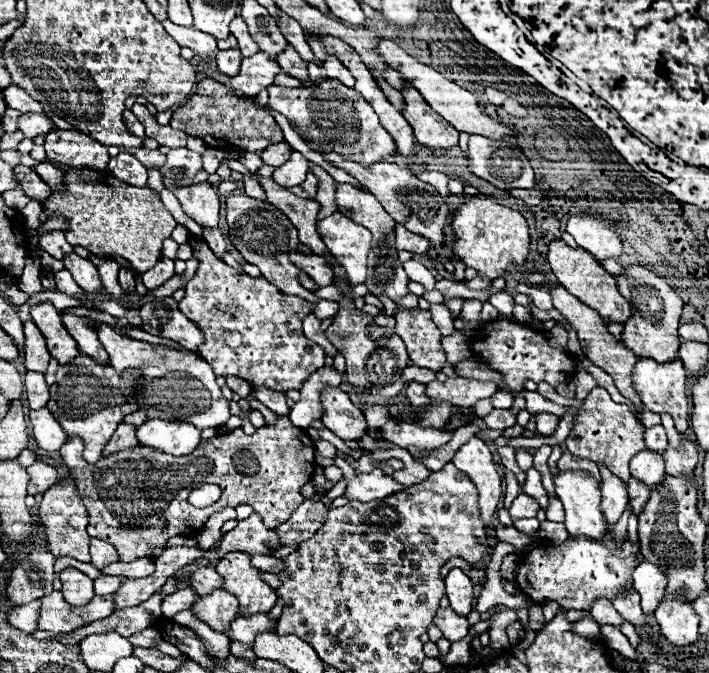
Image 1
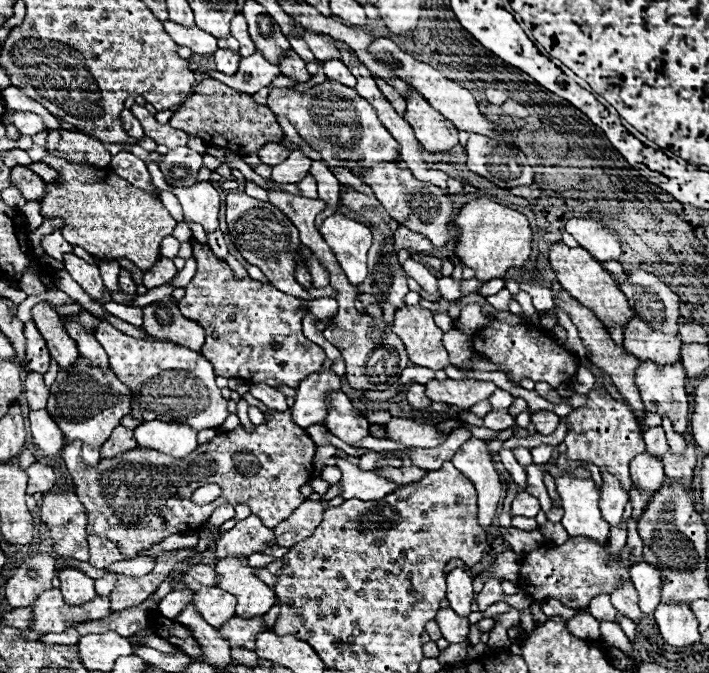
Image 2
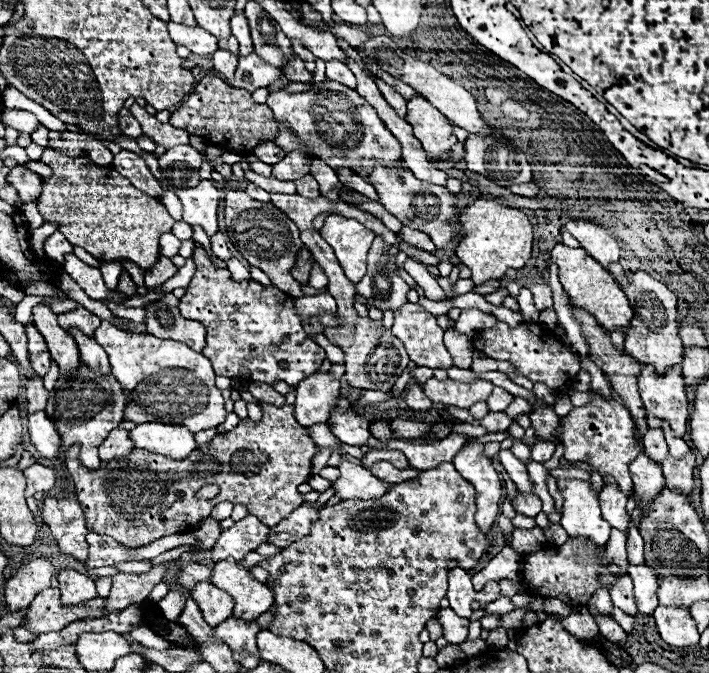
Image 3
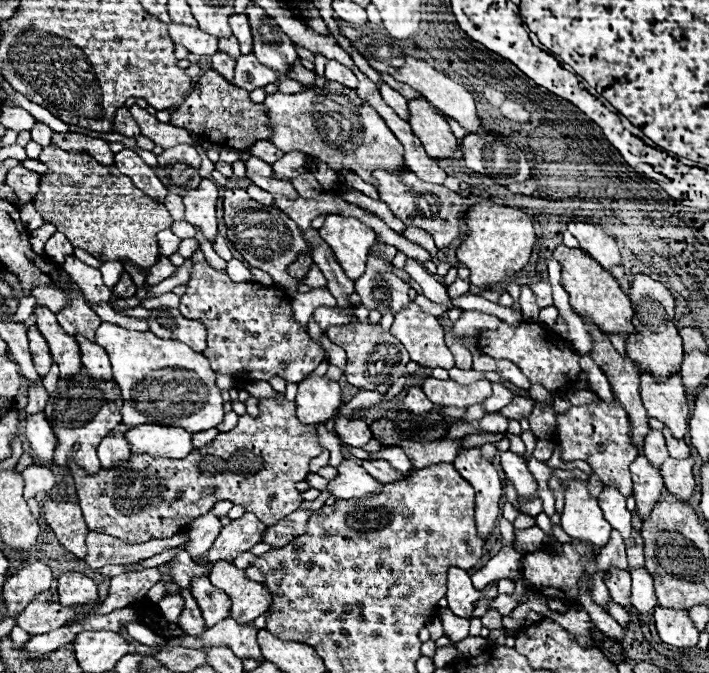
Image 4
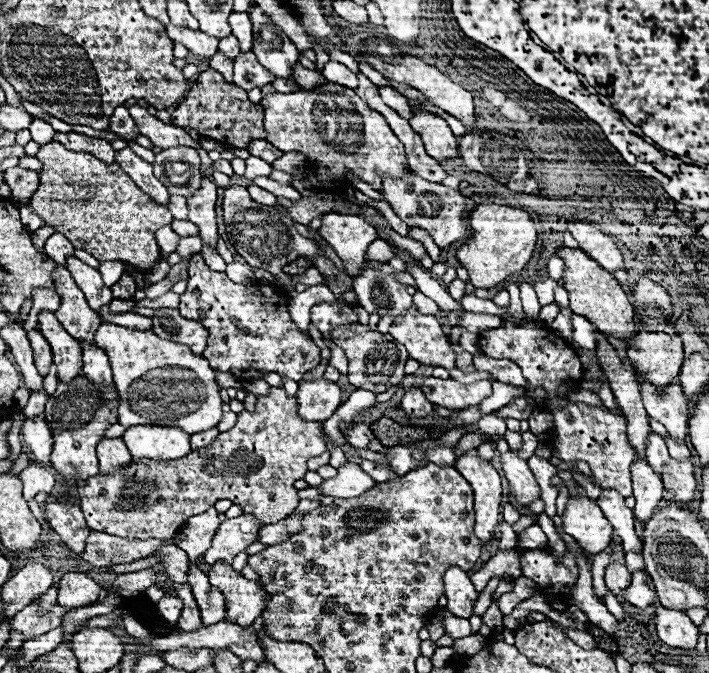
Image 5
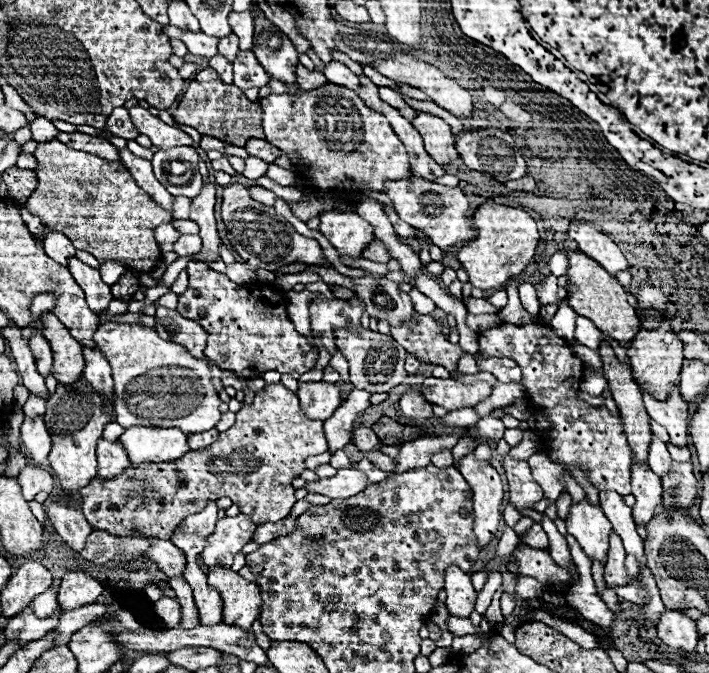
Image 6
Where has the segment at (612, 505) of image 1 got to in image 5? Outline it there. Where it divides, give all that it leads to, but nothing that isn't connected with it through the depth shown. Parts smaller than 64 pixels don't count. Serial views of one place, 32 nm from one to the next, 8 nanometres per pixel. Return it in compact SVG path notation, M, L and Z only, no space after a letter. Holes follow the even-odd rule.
M602 490L598 498L598 506L604 516L612 522L614 532L622 538L622 546L626 552L642 552L642 542L634 532L634 516L632 510L624 504L624 496L612 490Z

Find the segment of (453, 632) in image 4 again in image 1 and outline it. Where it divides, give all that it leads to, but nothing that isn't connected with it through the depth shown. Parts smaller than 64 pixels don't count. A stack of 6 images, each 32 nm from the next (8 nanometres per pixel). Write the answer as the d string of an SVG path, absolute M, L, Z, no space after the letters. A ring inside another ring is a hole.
M440 608L434 616L434 624L442 630L444 638L448 638L450 642L462 640L470 630L468 620L464 616L458 616L456 612L452 612L452 608Z

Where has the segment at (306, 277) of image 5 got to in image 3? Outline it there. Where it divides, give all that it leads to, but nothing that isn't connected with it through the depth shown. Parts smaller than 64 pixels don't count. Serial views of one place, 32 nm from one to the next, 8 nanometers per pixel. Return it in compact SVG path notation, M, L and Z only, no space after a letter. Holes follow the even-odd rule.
M316 262L312 264L312 270L310 270L310 278L308 278L308 284L310 284L312 288L316 288L316 290L320 290L320 288L326 288L326 284L328 284L328 278L324 276L322 268L320 268Z

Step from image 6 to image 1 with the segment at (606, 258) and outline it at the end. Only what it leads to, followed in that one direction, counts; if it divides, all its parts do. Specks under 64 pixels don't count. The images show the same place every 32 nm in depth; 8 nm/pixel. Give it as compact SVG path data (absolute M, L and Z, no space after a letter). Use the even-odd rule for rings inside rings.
M572 216L566 224L566 232L596 260L618 258L622 254L622 240L604 216Z

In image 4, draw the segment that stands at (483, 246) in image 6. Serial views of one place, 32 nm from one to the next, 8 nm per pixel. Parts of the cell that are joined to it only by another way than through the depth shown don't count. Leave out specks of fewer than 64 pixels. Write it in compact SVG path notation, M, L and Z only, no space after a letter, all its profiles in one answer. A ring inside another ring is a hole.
M482 200L466 212L464 220L468 236L456 250L456 256L470 270L470 282L474 286L478 288L494 286L502 282L510 272L518 272L528 264L536 242L536 232L526 212L522 212L520 208L498 206L490 200Z

